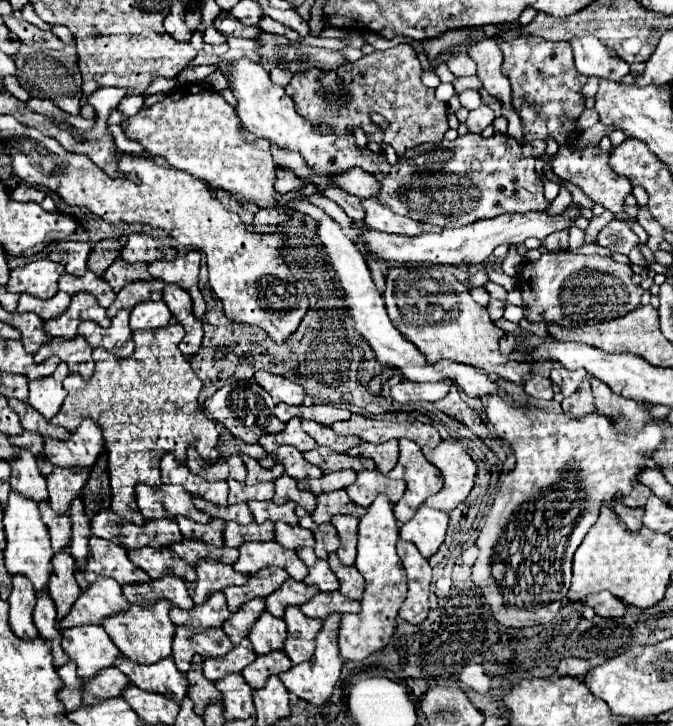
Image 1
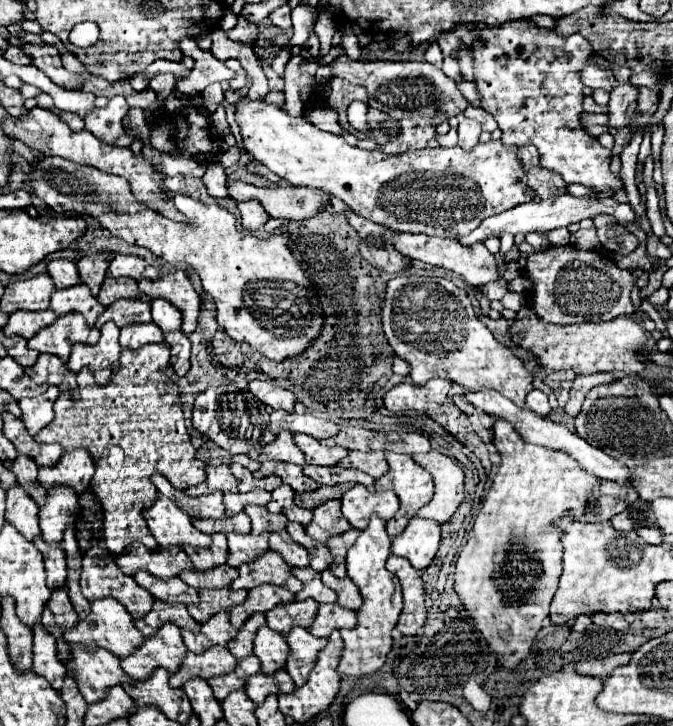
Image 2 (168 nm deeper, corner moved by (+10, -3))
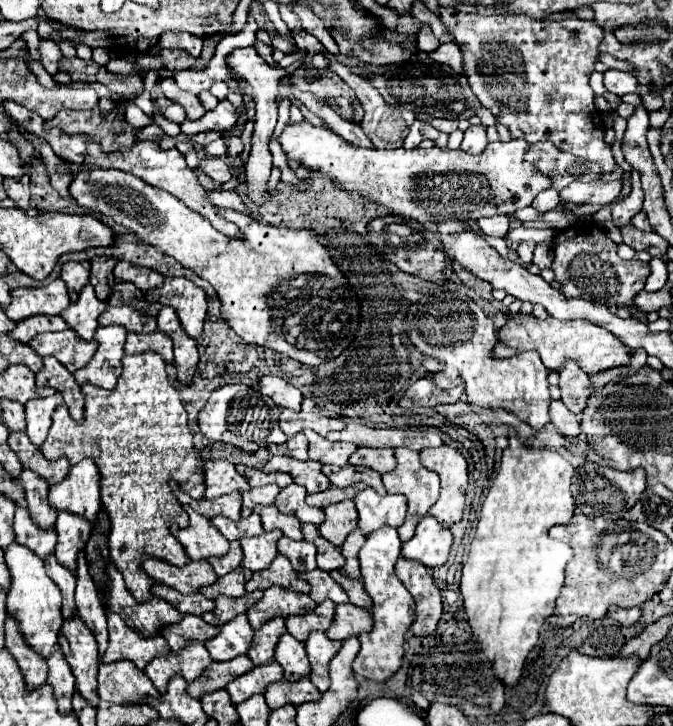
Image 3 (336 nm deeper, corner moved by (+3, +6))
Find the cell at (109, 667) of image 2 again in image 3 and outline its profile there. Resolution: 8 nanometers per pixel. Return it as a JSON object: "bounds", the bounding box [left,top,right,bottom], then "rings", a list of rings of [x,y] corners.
{"bounds":[98,660,158,702],"rings":[[[116,660],[100,664],[98,696],[106,702],[140,702],[148,694],[158,694],[150,678],[138,670],[130,660]]]}

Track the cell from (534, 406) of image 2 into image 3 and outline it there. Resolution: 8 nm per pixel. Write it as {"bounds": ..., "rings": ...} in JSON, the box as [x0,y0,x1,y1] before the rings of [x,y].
{"bounds":[550,400,582,436],"rings":[[[552,400],[550,418],[552,418],[552,424],[558,428],[560,434],[564,434],[564,436],[580,436],[582,434],[578,416],[572,414],[560,400]]]}

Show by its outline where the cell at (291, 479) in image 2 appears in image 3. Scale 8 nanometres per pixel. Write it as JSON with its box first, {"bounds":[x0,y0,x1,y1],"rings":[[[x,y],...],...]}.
{"bounds":[262,456,330,494],"rings":[[[272,456],[262,470],[264,472],[288,472],[296,484],[304,486],[308,494],[312,494],[312,492],[326,490],[330,486],[330,480],[322,474],[320,468],[322,468],[320,462],[312,462],[312,460],[300,462],[288,456]]]}

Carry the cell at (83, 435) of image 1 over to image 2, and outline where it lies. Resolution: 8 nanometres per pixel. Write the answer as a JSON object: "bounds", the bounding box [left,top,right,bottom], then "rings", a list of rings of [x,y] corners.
{"bounds":[37,449,95,495],"rings":[[[77,449],[77,451],[65,453],[61,461],[53,467],[39,467],[37,479],[45,489],[57,487],[57,483],[65,483],[67,487],[73,487],[77,495],[81,495],[87,491],[93,471],[95,471],[95,465],[91,455],[83,449]]]}

